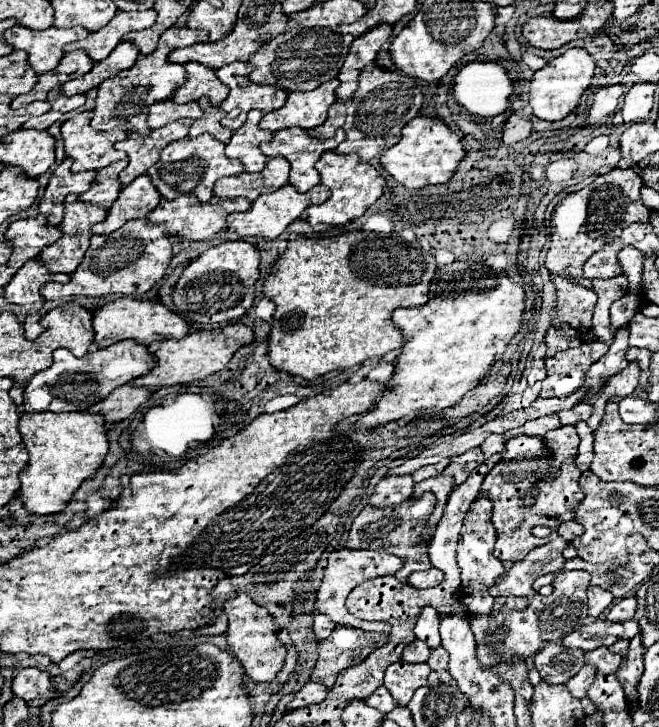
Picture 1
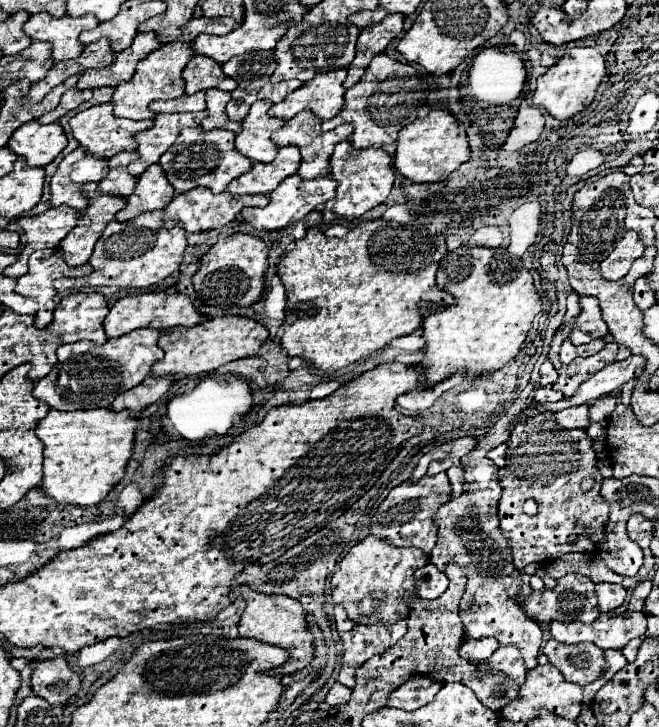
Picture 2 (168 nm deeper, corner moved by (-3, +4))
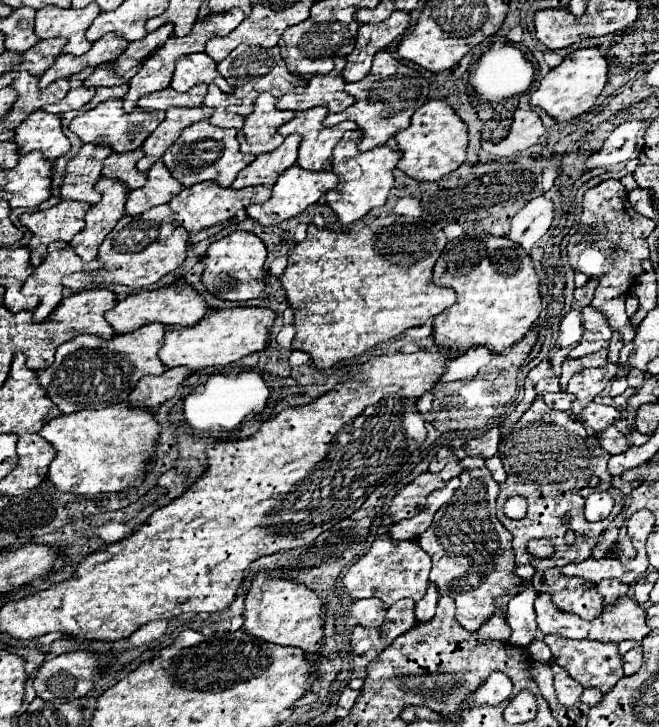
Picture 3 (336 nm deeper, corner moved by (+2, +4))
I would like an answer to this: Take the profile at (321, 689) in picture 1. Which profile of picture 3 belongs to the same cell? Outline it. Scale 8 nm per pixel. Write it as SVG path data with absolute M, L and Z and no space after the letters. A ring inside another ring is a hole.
M345 688L345 690L343 690L343 694L341 694L341 698L339 698L339 706L341 706L341 708L345 708L345 710L351 710L351 708L353 708L353 704L355 704L355 700L357 700L357 696L359 696L359 692L357 692L357 690Z

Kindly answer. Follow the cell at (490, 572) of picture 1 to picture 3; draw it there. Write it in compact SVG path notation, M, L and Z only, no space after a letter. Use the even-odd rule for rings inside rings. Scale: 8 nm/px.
M463 458L461 466L465 472L461 478L461 488L455 492L449 504L443 504L433 524L419 536L419 546L431 556L431 580L439 594L451 594L457 606L455 618L465 630L479 630L479 626L489 620L495 612L495 600L507 608L507 602L523 582L513 574L513 534L497 520L495 500L499 494L497 482L485 468L483 458Z

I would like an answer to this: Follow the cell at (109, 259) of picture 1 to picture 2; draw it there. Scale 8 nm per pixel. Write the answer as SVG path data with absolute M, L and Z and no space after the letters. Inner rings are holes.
M146 212L130 222L112 220L102 238L94 246L94 254L90 256L92 274L80 278L59 278L54 280L54 288L58 293L80 288L100 288L100 286L118 286L118 288L148 288L160 284L172 272L178 270L182 262L182 254L186 250L186 236L182 226L174 220L162 220L162 212Z

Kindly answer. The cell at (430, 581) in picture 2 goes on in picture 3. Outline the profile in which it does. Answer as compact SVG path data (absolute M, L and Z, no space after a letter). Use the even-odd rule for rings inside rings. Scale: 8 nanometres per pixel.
M429 584L427 588L427 594L415 604L415 622L417 624L423 624L423 622L429 622L433 616L435 616L435 606L437 606L437 600L439 600L439 594L437 594L437 588Z

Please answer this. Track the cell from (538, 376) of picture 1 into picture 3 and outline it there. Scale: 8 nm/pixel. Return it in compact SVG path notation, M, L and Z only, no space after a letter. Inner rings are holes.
M552 377L552 378L545 378L538 382L535 388L537 394L542 393L543 391L556 393L559 392L560 389L560 383L559 378Z

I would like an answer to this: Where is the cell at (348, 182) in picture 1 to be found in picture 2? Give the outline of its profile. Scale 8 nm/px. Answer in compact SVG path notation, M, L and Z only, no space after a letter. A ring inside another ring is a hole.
M348 140L336 144L334 154L330 158L330 176L338 182L336 198L326 202L322 210L322 220L326 224L338 220L356 220L370 208L382 204L392 190L394 184L394 170L392 170L392 156L388 156L382 148L366 148L356 150Z

